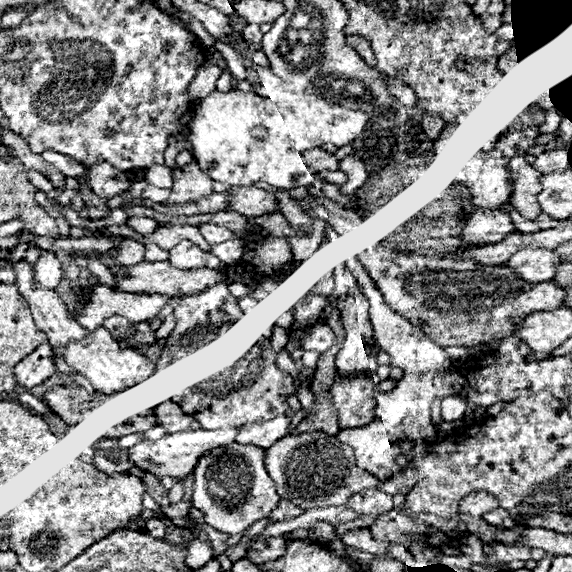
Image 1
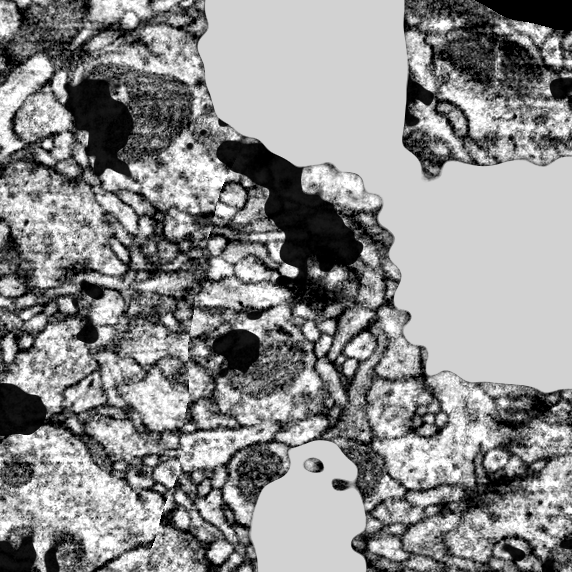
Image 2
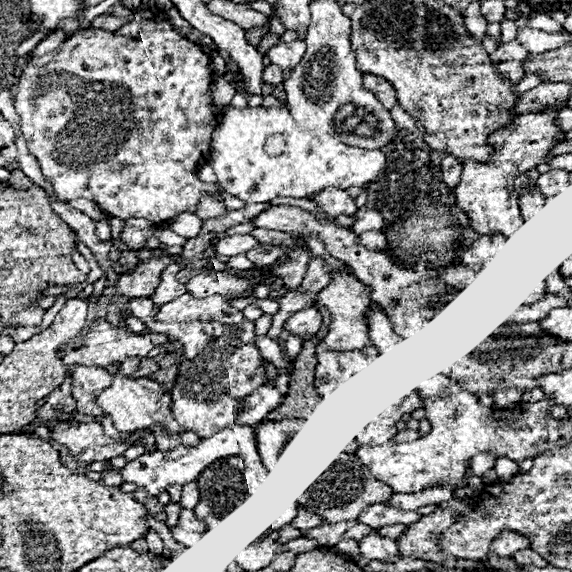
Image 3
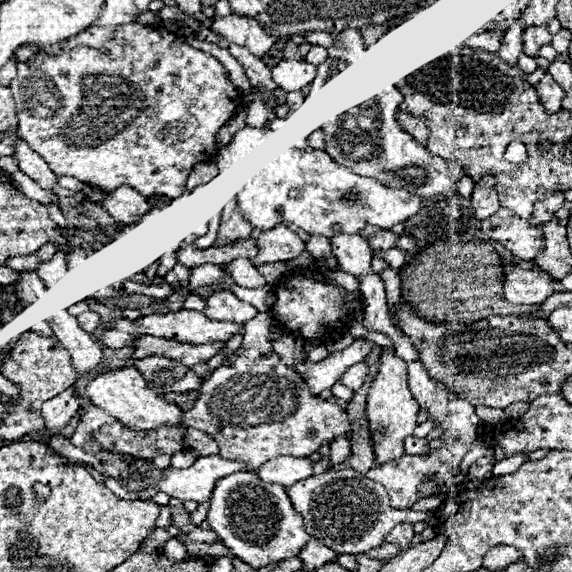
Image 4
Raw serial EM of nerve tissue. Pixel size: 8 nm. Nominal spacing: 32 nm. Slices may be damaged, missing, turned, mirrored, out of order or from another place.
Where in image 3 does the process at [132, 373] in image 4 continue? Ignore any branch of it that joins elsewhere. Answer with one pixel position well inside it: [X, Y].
[132, 405]

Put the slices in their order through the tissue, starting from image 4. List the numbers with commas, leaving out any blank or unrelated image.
4, 1, 2, 3

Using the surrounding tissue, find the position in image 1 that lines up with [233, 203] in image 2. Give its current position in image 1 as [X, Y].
[160, 186]

